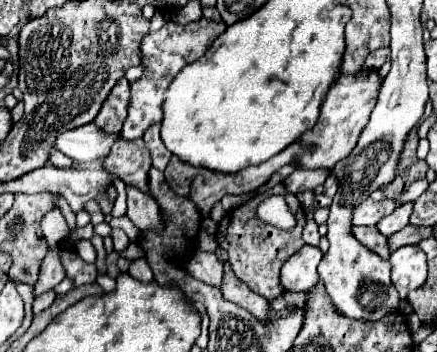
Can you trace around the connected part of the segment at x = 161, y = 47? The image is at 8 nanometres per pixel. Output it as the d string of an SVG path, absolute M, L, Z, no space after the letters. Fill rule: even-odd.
M202 17L194 23L188 23L188 25L176 25L176 23L168 21L162 29L152 31L142 39L140 51L142 51L144 73L140 79L130 83L130 107L128 107L126 121L120 129L122 139L138 139L144 135L146 127L162 121L162 99L164 99L164 91L168 89L172 79L188 63L200 59L206 53L206 49L212 45L212 41L220 33L226 31L226 27L228 27L226 23L216 23L216 21L210 21L206 17Z

